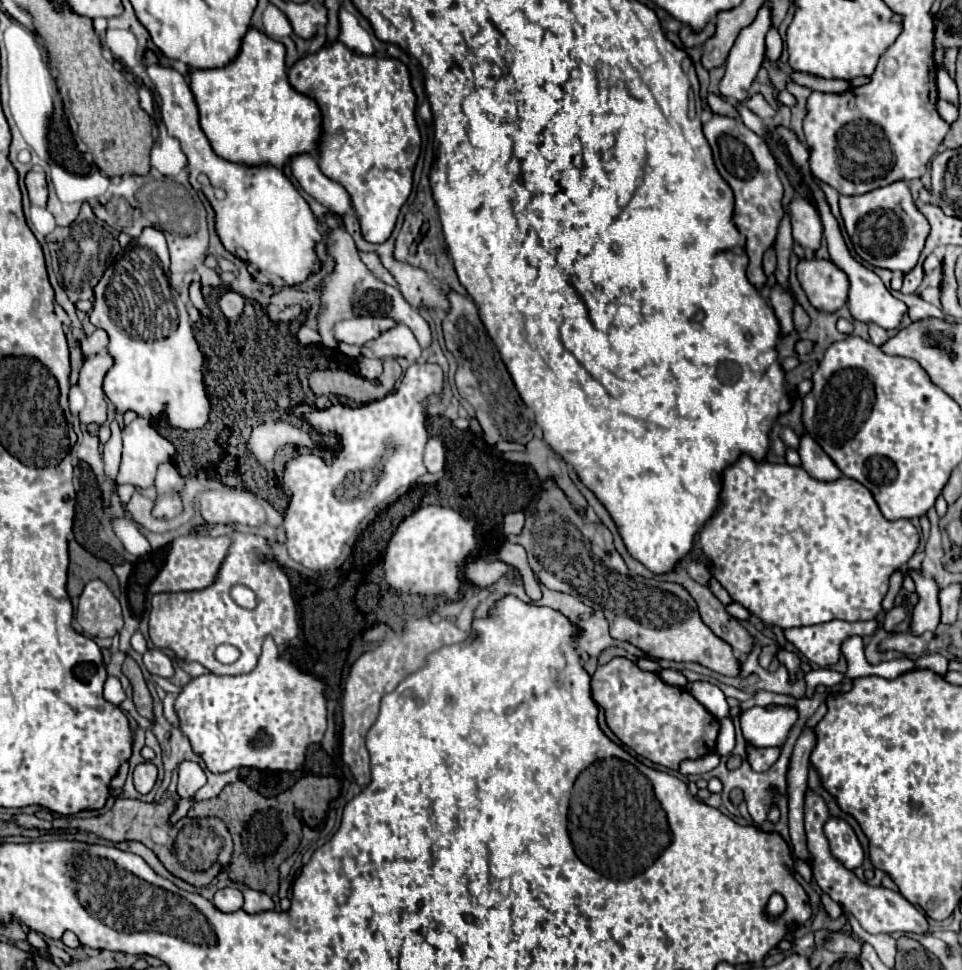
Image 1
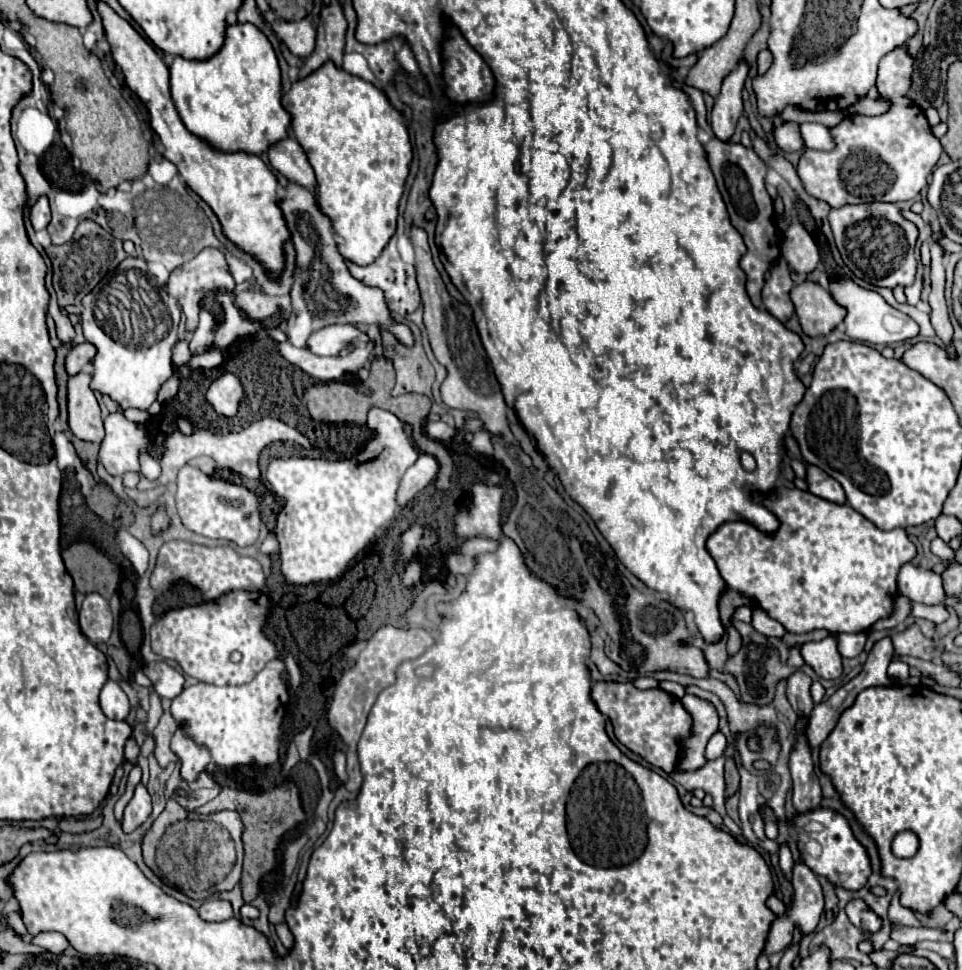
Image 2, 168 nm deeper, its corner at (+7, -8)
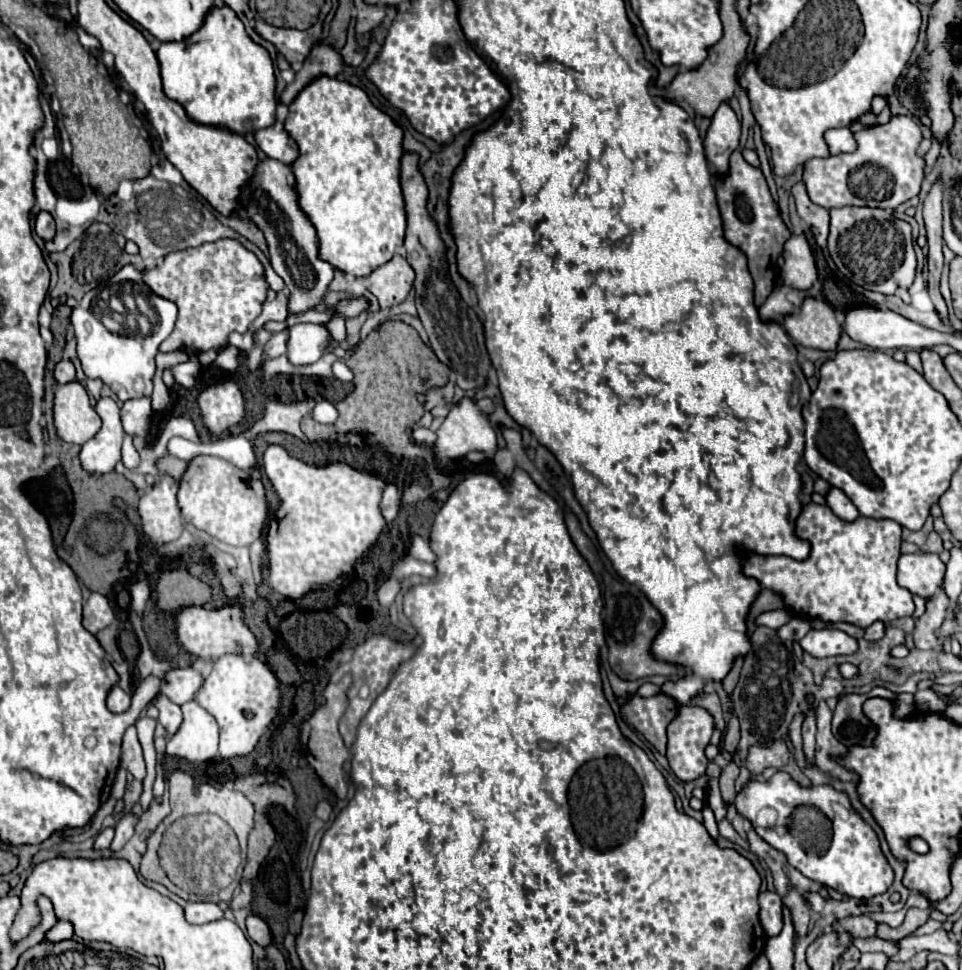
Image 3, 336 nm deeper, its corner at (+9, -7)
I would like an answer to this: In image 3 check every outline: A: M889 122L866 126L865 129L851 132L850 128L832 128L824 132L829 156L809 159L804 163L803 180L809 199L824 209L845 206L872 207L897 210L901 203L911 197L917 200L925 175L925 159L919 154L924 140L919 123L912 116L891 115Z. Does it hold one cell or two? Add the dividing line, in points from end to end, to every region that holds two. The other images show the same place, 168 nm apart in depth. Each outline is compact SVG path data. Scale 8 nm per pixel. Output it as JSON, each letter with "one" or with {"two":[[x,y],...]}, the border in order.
{"A":{"two":[[853,132],[852,136],[855,146],[852,150],[830,154]]}}

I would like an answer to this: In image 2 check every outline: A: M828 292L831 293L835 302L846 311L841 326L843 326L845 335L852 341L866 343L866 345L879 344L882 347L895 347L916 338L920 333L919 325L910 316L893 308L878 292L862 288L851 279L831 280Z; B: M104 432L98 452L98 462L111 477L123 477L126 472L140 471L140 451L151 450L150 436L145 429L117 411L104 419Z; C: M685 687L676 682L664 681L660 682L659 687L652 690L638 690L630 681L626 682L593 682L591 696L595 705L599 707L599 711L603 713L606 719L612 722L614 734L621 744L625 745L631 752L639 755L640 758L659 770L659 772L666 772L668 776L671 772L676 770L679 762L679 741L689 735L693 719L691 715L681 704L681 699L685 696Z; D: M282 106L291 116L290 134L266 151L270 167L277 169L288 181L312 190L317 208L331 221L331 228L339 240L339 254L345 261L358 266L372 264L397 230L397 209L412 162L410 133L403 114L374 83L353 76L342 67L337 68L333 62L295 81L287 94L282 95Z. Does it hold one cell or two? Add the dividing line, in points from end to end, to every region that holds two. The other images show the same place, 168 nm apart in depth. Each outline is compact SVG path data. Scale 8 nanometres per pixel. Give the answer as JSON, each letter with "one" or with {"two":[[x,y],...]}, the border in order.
{"A":"one","B":"one","C":{"two":[[657,687],[669,693],[680,699]]},"D":{"two":[[290,132],[302,148],[313,170],[316,182],[312,191]]}}

